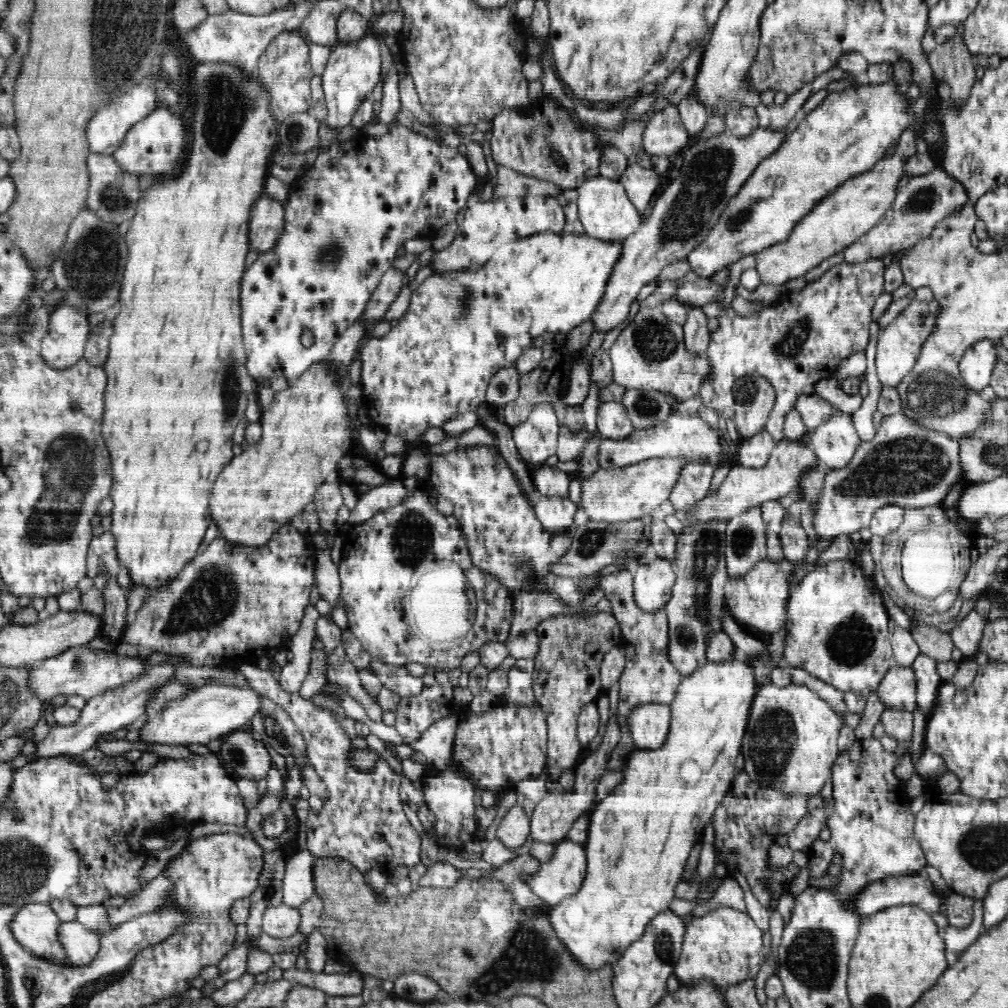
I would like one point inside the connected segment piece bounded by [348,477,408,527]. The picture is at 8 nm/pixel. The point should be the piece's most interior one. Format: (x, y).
(374, 500)

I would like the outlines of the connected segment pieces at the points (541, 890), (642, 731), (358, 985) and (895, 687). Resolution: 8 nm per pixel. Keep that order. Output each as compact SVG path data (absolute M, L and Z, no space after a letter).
M566 838L554 844L554 848L551 859L546 862L539 862L533 873L521 872L521 878L526 886L530 887L531 894L542 899L542 902L548 904L550 908L578 892L585 879L587 868L584 845Z
M638 704L628 712L627 720L636 750L654 750L666 740L671 722L671 709L667 704Z
M300 969L282 970L282 979L292 984L317 988L328 996L358 996L362 992L363 979L357 972L327 974Z
M894 666L876 691L885 709L914 713L917 708L917 678L911 666Z

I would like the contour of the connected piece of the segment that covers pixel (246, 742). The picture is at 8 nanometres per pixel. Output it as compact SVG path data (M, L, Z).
M236 729L226 734L221 744L221 755L239 774L239 778L250 781L267 779L272 768L269 749L259 740L254 739L250 729Z

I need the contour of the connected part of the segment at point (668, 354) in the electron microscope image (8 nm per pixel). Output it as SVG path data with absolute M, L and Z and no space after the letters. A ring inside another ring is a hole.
M642 307L638 314L634 316L634 320L621 331L614 344L610 347L609 355L611 376L616 384L625 386L626 389L663 392L670 395L672 399L677 397L677 400L681 400L681 402L690 400L690 398L696 396L696 394L700 392L703 378L707 377L709 373L706 354L702 355L698 360L689 358L686 354L686 347L684 344L683 326L668 320L659 307Z

